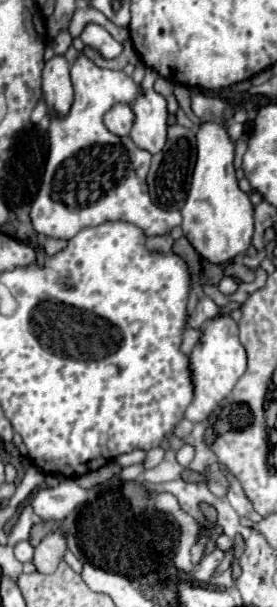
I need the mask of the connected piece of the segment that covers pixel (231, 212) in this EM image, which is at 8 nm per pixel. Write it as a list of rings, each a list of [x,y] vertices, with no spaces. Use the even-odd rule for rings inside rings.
[[[205,119],[197,127],[197,163],[187,203],[181,209],[181,227],[199,255],[211,263],[227,263],[229,259],[243,255],[253,237],[253,203],[237,185],[233,159],[235,143],[231,141],[227,127],[213,119]]]

